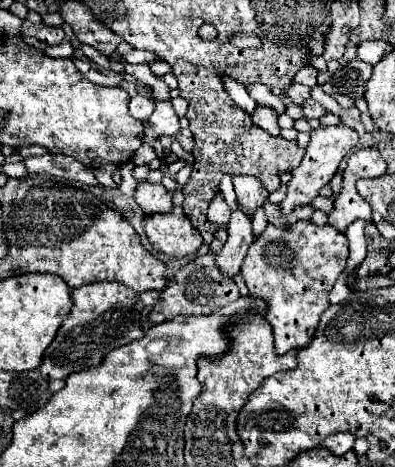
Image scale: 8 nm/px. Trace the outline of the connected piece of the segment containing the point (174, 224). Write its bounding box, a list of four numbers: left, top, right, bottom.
[142,208,202,256]

